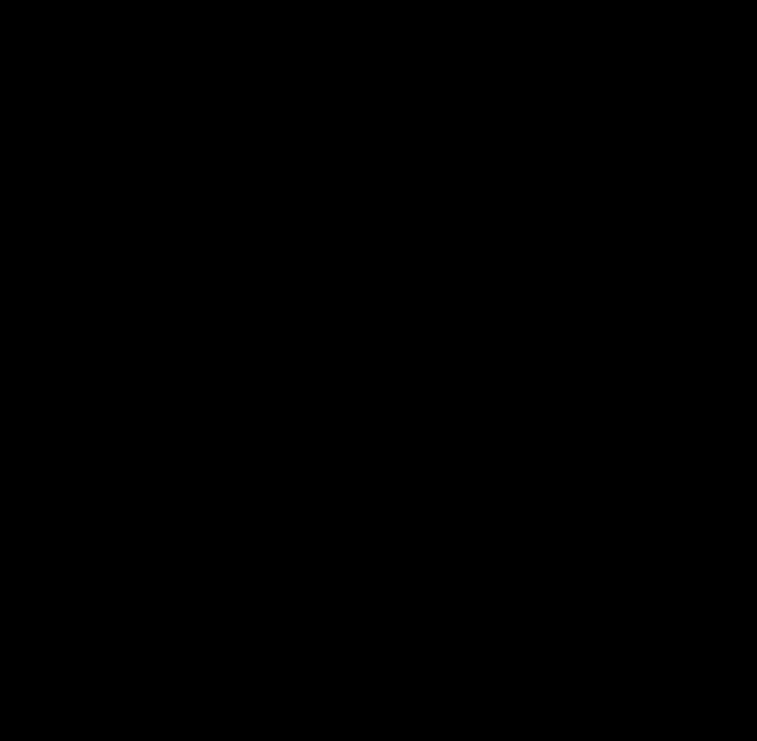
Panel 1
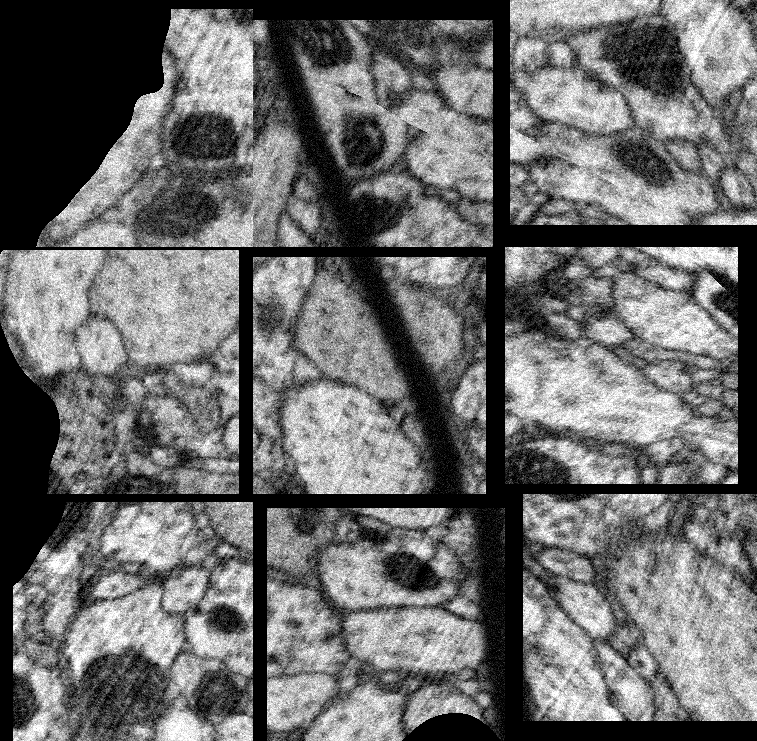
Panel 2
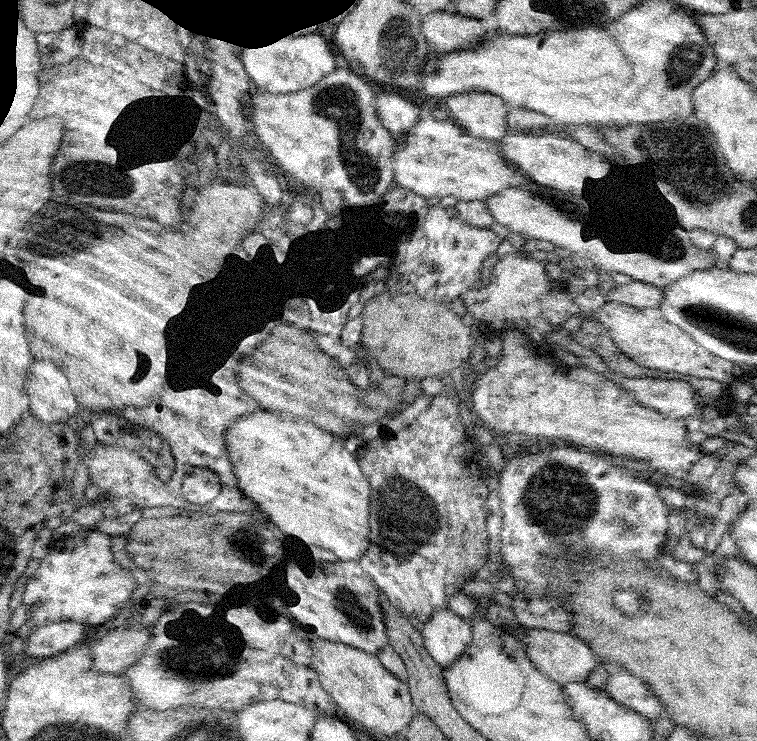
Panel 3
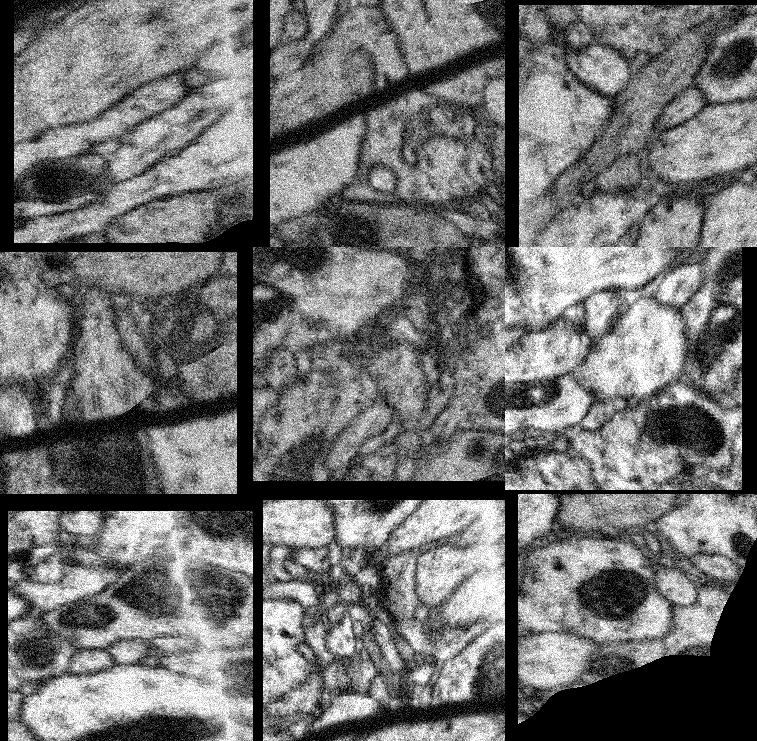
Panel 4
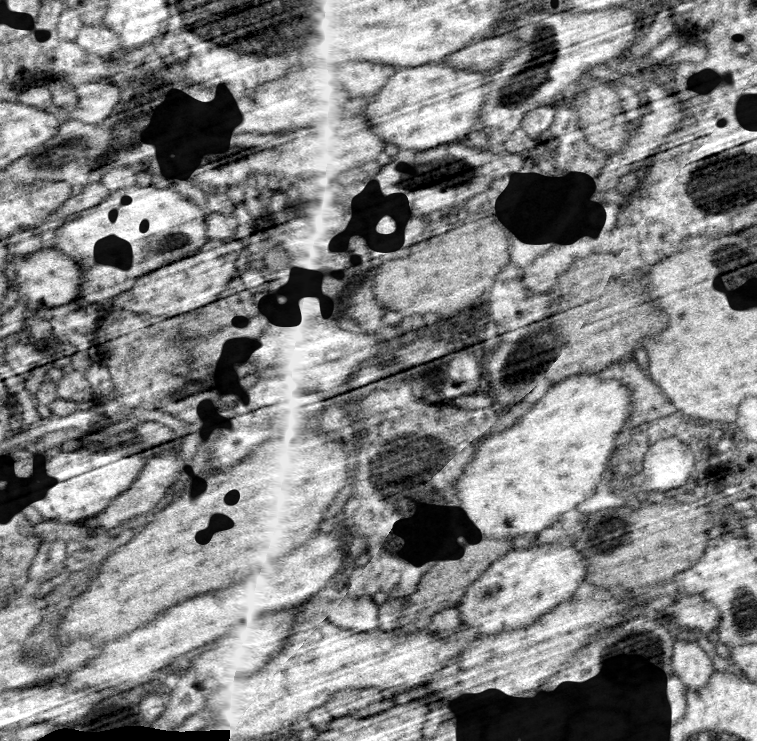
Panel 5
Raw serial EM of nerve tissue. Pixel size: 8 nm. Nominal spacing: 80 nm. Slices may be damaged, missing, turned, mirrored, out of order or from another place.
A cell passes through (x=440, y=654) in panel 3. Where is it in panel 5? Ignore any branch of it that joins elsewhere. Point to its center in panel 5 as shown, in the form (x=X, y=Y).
(x=361, y=615)

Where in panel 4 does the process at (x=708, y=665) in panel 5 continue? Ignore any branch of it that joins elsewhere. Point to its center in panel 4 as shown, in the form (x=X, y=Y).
(x=674, y=586)

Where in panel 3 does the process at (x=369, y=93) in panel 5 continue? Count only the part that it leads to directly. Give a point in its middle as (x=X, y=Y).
(x=481, y=114)

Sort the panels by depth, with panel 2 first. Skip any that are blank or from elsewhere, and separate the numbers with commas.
2, 3, 4, 5

